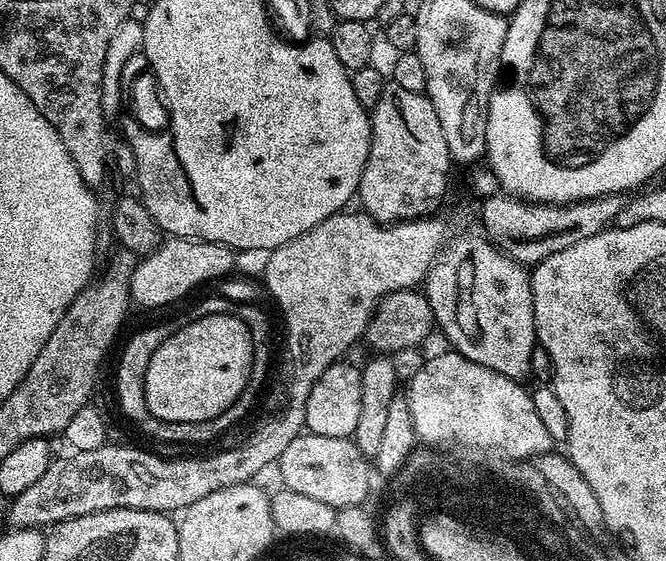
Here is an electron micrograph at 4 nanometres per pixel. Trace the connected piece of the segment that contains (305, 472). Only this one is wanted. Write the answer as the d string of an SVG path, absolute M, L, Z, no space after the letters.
M305 431L286 450L282 450L278 461L280 476L284 479L283 487L290 491L298 491L299 494L306 494L307 497L316 498L337 510L344 507L363 505L364 499L368 496L368 468L370 472L370 460L358 450L356 441L351 438L326 438L322 434L314 434Z

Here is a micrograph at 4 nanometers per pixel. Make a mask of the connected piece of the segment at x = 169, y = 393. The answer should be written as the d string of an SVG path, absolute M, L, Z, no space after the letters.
M231 312L197 316L189 321L189 324L173 330L170 338L166 338L166 342L154 350L150 366L146 366L144 393L153 421L183 426L186 423L212 420L235 402L248 381L252 364L252 339L246 322Z

